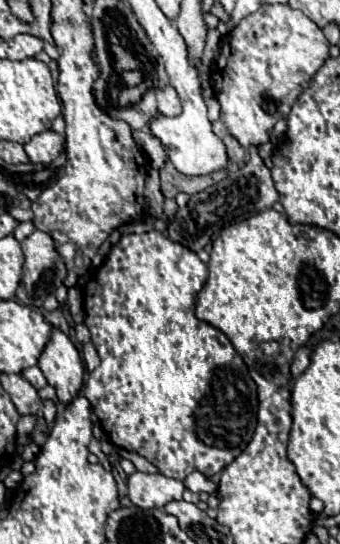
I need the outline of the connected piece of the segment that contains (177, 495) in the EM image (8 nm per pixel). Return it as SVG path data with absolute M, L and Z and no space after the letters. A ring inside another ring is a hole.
M135 472L127 480L129 500L139 508L163 508L171 500L181 500L183 482L163 474Z

